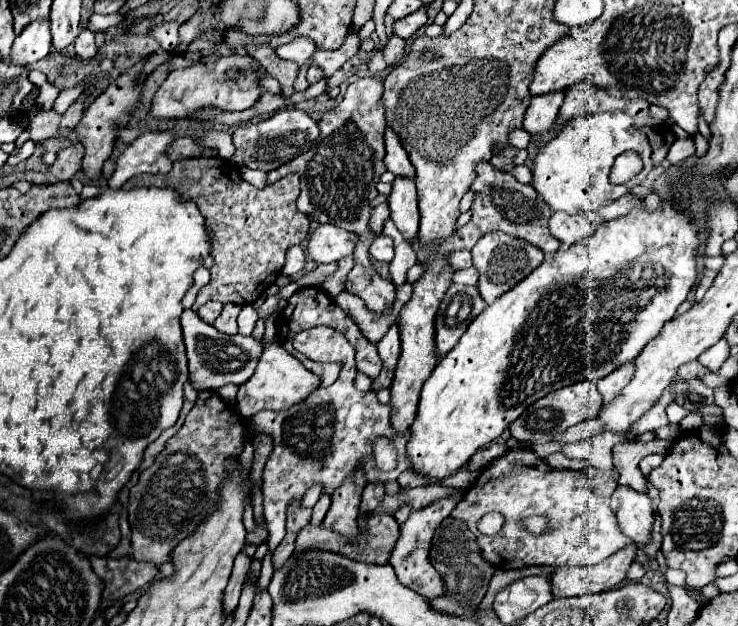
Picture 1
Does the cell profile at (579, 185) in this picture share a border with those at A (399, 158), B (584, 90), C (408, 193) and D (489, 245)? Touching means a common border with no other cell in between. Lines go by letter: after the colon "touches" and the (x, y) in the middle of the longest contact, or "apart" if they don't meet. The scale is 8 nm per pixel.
A: apart
B: touches (584, 113)
C: apart
D: apart

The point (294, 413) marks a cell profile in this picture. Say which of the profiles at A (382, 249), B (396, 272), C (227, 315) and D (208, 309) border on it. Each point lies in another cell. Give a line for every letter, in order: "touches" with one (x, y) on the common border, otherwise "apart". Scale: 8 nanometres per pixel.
A: apart
B: apart
C: apart
D: apart

